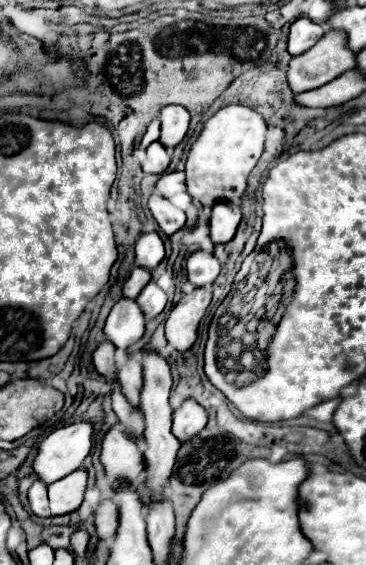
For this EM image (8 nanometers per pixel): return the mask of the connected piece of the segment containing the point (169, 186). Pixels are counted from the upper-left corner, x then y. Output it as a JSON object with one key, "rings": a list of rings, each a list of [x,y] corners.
{"rings":[[[180,171],[162,173],[160,179],[156,181],[156,191],[158,191],[162,197],[166,197],[166,199],[170,199],[170,197],[174,197],[174,195],[178,195],[178,193],[184,193],[184,191],[186,191],[184,173],[180,173]]]}

